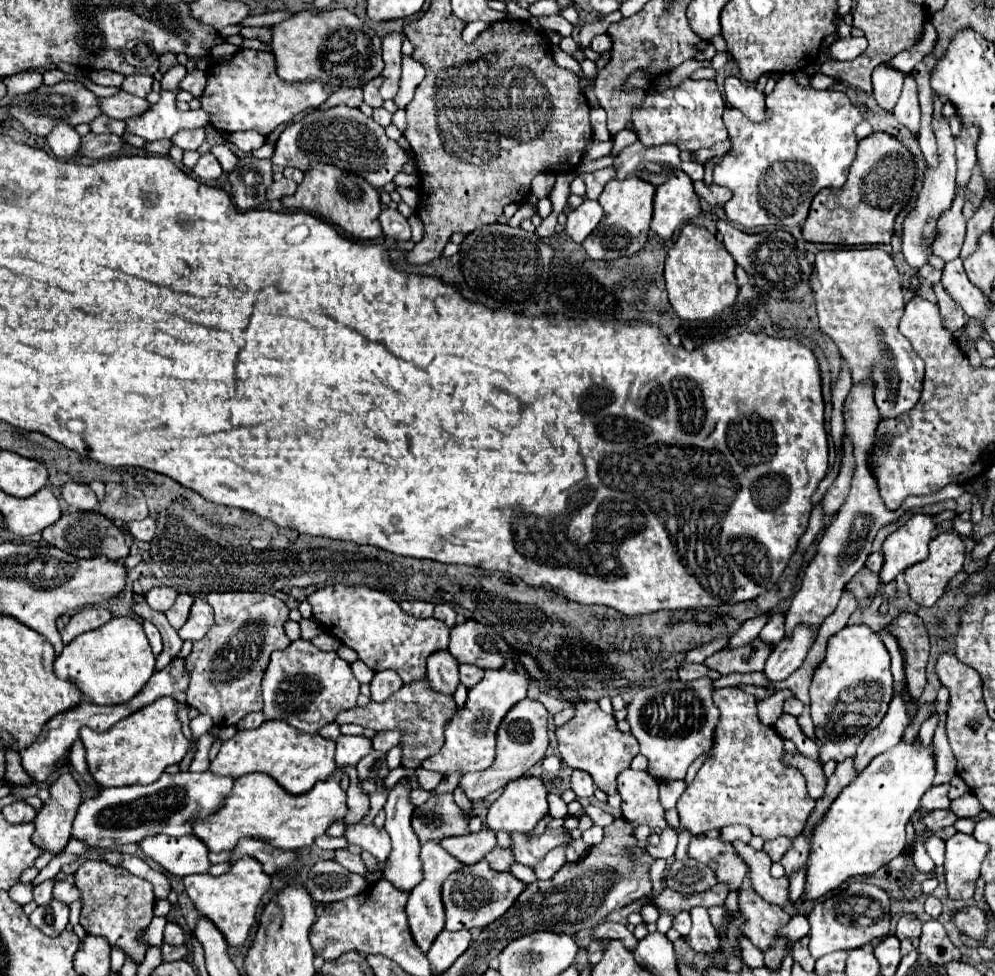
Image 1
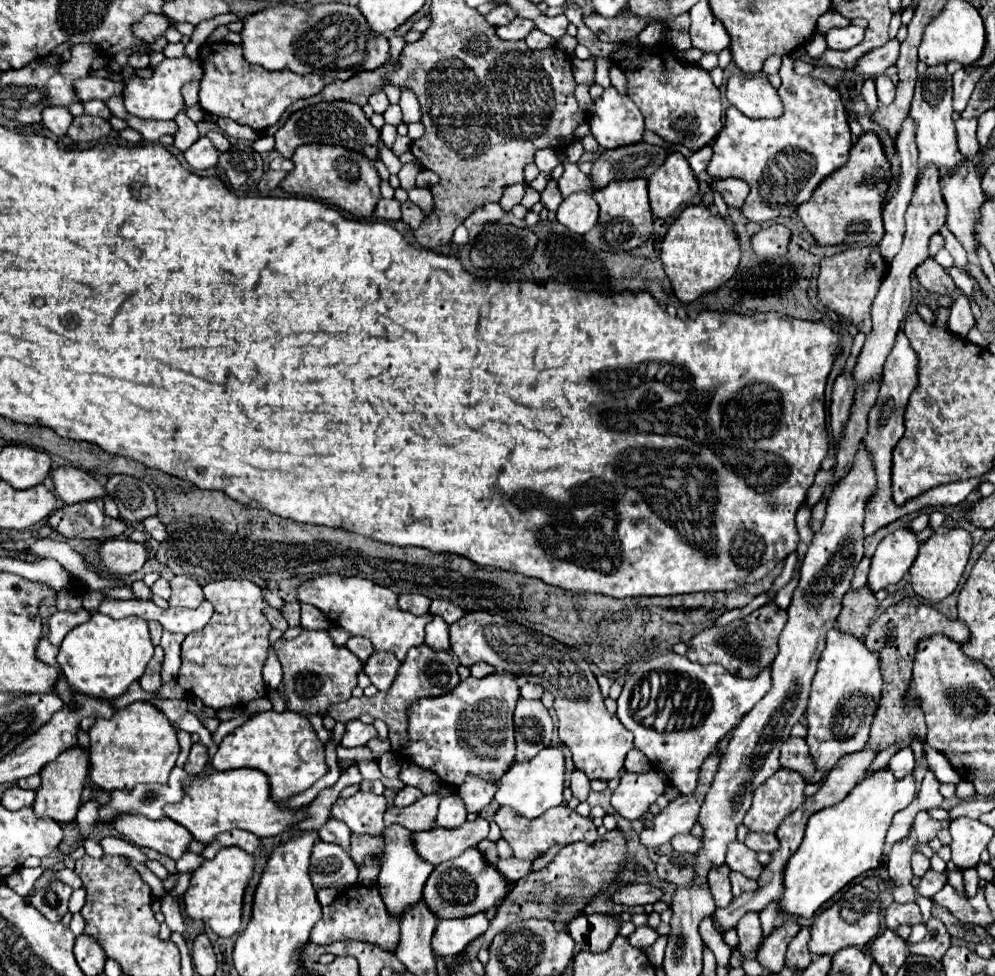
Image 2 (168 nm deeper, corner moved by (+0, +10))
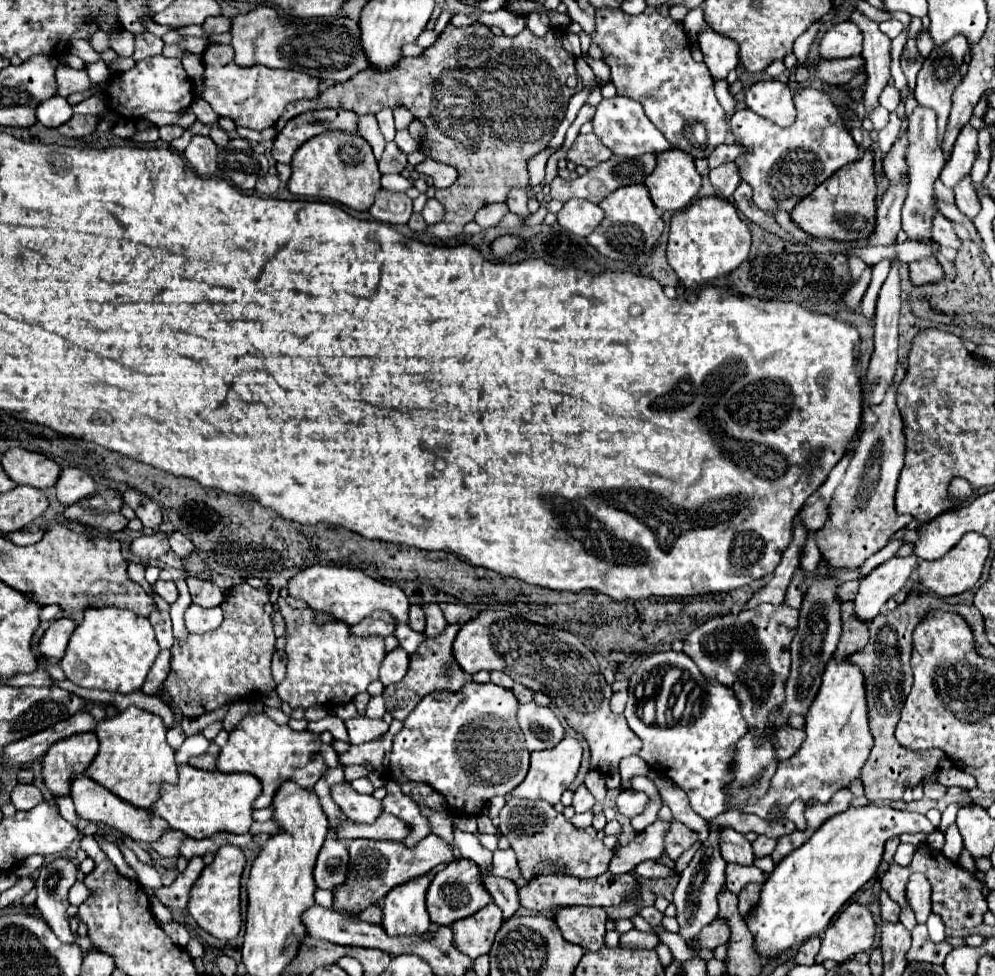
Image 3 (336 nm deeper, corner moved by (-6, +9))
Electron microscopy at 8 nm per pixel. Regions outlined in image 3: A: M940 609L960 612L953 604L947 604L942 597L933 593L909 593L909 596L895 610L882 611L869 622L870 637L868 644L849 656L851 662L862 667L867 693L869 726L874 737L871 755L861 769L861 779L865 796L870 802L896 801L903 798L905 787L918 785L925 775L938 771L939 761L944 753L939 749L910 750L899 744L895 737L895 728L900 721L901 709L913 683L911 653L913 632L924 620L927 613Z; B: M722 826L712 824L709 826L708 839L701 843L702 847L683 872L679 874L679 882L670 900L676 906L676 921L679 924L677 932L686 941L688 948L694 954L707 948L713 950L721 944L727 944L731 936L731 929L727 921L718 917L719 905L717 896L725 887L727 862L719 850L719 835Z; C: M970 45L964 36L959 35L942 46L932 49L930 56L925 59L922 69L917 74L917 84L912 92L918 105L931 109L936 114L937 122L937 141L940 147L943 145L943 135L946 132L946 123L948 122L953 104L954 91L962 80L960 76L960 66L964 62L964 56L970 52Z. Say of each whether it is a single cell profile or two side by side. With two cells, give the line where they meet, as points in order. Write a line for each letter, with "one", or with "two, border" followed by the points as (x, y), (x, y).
A: one
B: two, border (717, 917), (697, 935), (695, 941), (702, 949)
C: one

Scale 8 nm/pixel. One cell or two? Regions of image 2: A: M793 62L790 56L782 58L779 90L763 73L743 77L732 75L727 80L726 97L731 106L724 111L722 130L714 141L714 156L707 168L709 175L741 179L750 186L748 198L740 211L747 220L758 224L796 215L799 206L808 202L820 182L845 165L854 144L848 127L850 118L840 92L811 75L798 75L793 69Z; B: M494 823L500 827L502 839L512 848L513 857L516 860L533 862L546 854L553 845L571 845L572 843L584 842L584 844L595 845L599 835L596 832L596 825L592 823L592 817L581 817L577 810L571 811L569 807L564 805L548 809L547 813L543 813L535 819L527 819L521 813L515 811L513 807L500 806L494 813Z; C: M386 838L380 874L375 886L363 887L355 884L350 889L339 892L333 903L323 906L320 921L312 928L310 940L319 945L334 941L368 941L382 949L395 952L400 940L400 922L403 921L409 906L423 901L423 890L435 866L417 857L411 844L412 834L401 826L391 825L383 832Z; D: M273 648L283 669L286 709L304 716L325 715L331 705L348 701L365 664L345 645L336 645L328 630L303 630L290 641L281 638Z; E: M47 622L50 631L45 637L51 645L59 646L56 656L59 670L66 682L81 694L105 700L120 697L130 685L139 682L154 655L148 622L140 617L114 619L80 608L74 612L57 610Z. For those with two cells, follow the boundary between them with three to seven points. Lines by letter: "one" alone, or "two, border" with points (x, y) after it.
A: two, border (779, 90), (783, 104), (779, 117), (751, 118), (731, 106)
B: one
C: two, border (374, 886), (377, 888), (385, 909), (399, 922)
D: one
E: two, border (91, 614), (86, 621), (75, 626), (59, 645)

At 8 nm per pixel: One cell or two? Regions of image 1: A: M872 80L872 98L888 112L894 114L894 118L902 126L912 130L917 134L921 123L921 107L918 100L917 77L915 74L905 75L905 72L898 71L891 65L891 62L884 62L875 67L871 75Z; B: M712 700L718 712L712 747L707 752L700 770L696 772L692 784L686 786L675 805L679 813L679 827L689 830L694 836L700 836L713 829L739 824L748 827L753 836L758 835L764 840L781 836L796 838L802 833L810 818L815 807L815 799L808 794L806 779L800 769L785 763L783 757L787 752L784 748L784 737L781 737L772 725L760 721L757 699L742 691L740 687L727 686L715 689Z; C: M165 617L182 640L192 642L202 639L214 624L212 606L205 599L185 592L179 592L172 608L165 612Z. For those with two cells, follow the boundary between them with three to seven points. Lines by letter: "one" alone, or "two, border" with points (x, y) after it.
A: two, border (907, 76), (900, 94), (891, 112)
B: one
C: two, border (195, 598), (192, 601), (185, 622), (177, 632)

